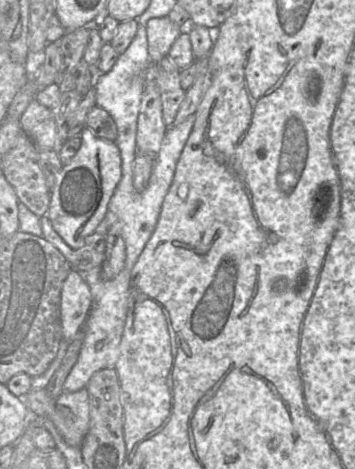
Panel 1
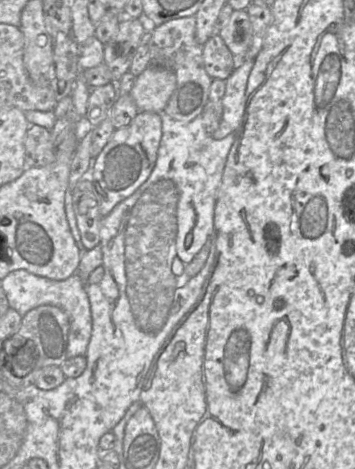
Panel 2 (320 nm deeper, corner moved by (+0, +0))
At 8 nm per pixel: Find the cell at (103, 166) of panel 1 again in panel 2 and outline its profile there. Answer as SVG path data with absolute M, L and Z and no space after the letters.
M139 112L128 126L116 129L98 156L91 159L89 179L103 217L108 216L120 202L131 196L148 179L157 160L161 138L160 114Z

